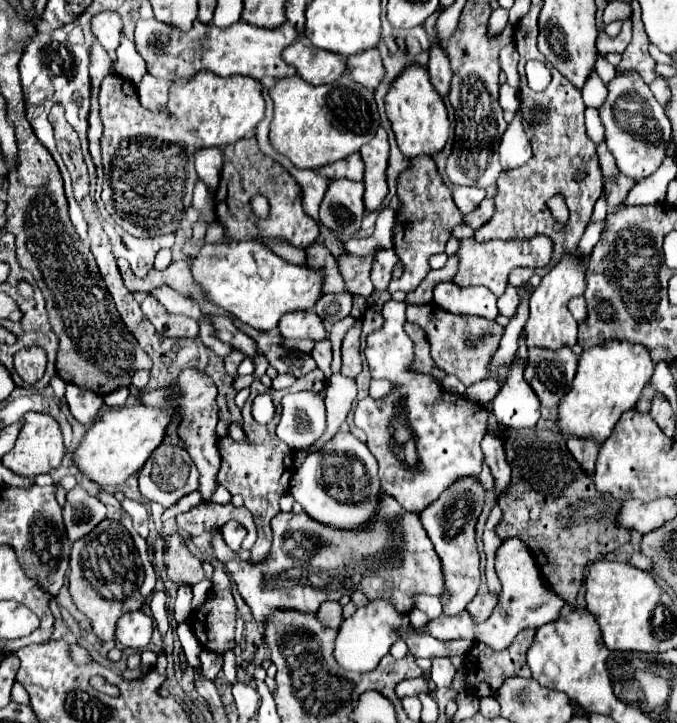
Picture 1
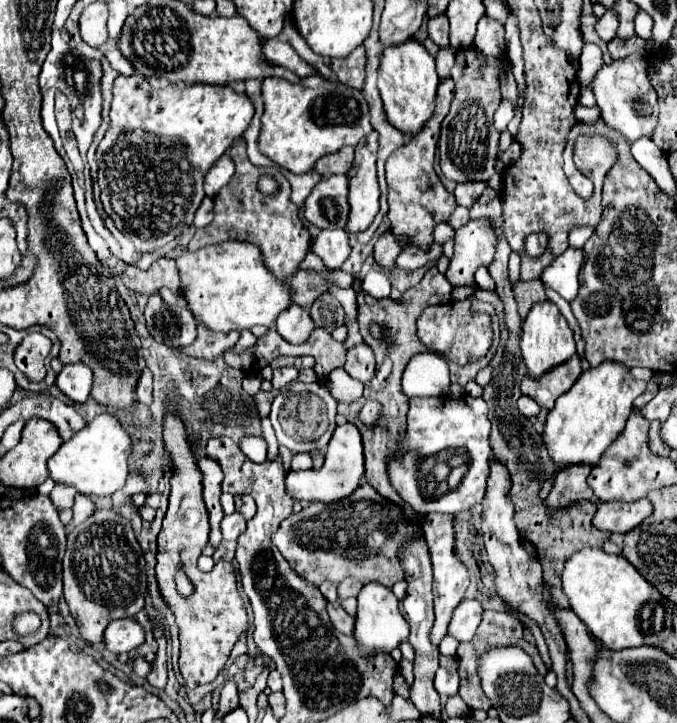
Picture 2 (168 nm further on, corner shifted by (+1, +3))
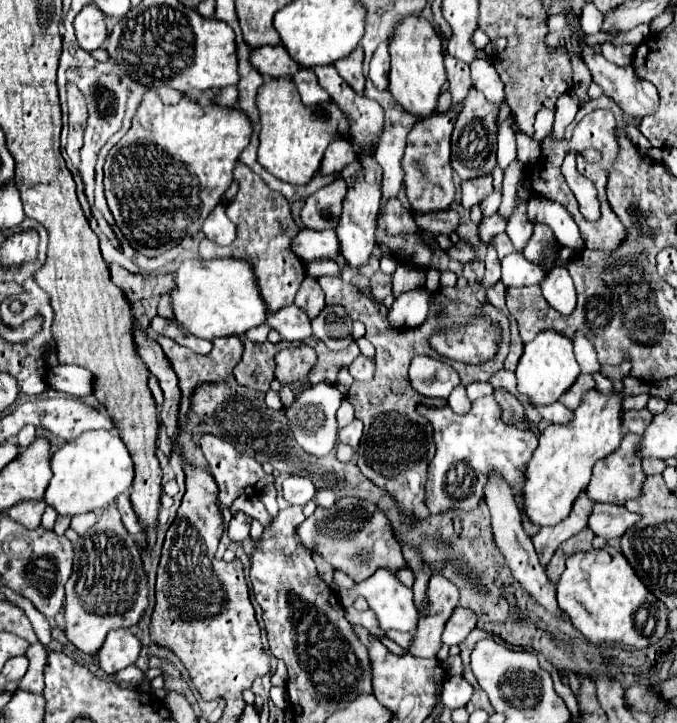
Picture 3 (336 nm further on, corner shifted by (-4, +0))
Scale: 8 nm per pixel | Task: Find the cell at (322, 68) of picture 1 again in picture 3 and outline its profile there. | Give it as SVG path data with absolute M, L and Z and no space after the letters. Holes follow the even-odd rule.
M266 45L252 49L250 63L258 69L258 73L272 77L294 75L300 69L300 65L292 63L292 57L284 51L284 45Z

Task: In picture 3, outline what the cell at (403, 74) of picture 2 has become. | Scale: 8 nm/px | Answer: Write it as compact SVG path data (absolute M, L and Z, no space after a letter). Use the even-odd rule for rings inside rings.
M408 15L390 35L392 67L388 73L388 91L400 103L400 107L416 119L424 119L436 111L442 85L446 83L446 71L442 63L442 39L436 29L416 15Z

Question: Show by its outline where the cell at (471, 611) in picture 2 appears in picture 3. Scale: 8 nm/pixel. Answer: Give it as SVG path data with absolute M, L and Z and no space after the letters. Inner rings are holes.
M456 607L442 633L442 643L448 647L460 645L474 627L476 627L476 613L470 609L464 609L464 607Z

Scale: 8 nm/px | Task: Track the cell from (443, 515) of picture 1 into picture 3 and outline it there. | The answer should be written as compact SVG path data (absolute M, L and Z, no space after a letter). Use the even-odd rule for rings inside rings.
M432 575L428 585L428 609L422 613L424 617L418 619L418 631L410 645L410 653L416 657L436 659L436 653L442 647L442 631L444 623L456 609L460 599L460 589L444 579L444 575Z

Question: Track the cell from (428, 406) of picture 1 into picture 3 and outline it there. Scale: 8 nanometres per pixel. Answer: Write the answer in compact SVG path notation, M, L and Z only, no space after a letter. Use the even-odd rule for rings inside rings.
M480 397L472 401L472 409L466 415L458 415L452 411L452 407L446 403L442 407L420 407L420 415L428 419L434 427L434 443L436 443L436 455L432 463L428 465L428 481L426 481L426 507L430 513L444 513L450 509L476 509L480 501L484 501L484 485L488 483L490 471L498 471L504 481L520 489L524 485L524 471L532 459L532 453L538 447L538 439L532 431L520 431L514 425L504 425L500 421L500 409L494 401L494 397ZM458 461L466 461L474 473L478 473L478 485L474 489L474 495L458 501L444 493L446 487L446 473L452 465Z

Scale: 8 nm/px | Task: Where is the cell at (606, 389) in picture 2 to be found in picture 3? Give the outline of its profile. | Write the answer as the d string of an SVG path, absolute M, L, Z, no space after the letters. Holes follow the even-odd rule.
M626 379L622 391L602 393L598 389L590 389L586 391L580 407L574 411L574 417L568 423L550 423L540 433L538 449L528 463L526 483L522 487L526 515L532 523L556 525L570 513L574 499L580 495L582 489L586 489L590 481L594 463L620 447L620 441L624 437L620 423L620 415L624 413L624 397L640 395L646 391L648 385L638 379Z

